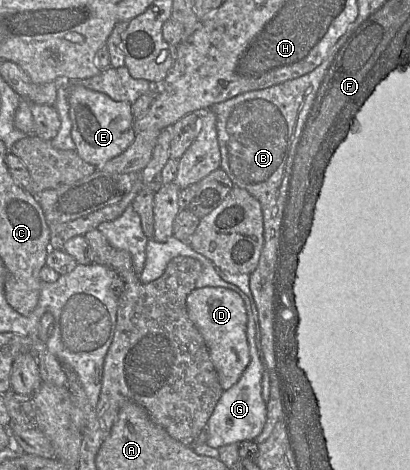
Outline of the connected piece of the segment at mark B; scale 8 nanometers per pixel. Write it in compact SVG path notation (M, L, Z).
M325 59L319 66L317 66L315 69L313 69L311 72L304 74L300 77L282 82L277 85L273 85L271 87L267 87L264 89L259 89L259 90L253 90L253 91L248 91L245 93L242 93L240 95L237 95L231 99L228 99L226 101L223 101L221 103L217 103L213 105L211 109L217 117L217 133L218 133L218 143L220 147L220 153L221 153L221 164L220 168L226 172L234 186L242 188L246 191L248 191L253 197L255 197L261 204L261 211L263 214L263 238L264 238L264 243L263 243L263 248L260 253L259 257L259 262L256 267L256 269L250 274L250 279L249 279L249 287L251 290L251 293L253 295L253 299L255 302L256 306L253 306L252 312L253 316L255 319L255 344L256 344L256 349L258 353L258 357L261 363L261 368L262 372L269 372L270 373L270 367L273 364L273 350L272 350L272 292L273 292L273 274L274 274L274 268L275 268L275 261L276 261L276 250L277 250L277 240L279 237L279 226L280 226L280 221L281 221L281 214L282 214L282 209L283 209L283 204L285 200L285 194L286 194L286 187L287 187L287 182L288 182L288 177L290 173L290 167L292 163L292 158L294 154L294 150L298 141L298 137L300 135L301 128L304 124L304 121L309 114L309 111L312 107L313 101L316 97L317 91L320 87L323 74L326 70L326 68L329 66L330 62L332 60Z

